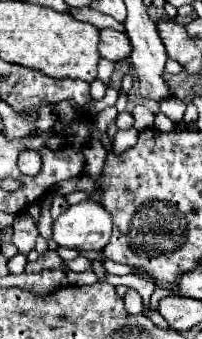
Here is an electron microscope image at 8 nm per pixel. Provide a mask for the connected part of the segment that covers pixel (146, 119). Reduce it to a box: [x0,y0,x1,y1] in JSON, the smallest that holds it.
[131,106,153,130]

